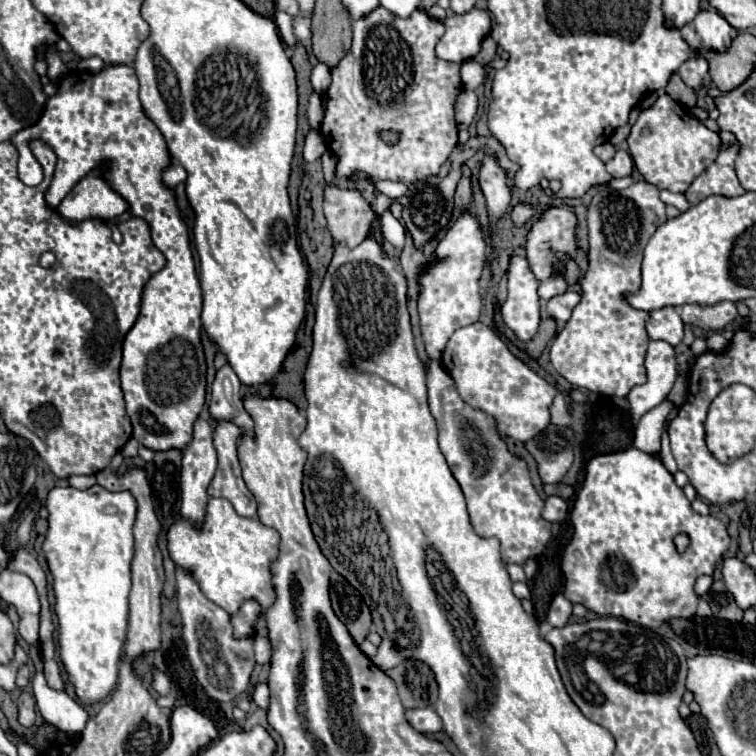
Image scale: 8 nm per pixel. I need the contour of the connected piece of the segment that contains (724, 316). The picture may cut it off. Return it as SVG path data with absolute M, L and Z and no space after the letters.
M721 301L715 305L683 305L681 319L687 325L697 325L705 331L721 331L727 323L735 321L737 309L731 301Z

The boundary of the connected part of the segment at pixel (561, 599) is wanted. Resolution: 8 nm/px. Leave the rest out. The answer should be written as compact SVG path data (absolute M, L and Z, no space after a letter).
M555 595L547 611L547 621L553 627L563 627L569 621L569 617L571 617L571 601L567 601L565 595Z

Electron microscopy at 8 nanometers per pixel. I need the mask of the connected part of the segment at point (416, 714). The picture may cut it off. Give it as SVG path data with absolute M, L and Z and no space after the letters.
M425 707L425 709L407 709L405 711L407 721L411 723L413 729L417 729L419 733L437 733L441 731L441 719L437 717L433 707Z

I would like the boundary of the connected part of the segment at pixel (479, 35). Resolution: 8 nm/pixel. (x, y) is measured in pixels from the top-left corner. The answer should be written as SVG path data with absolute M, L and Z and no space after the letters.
M473 9L465 15L453 15L443 23L447 31L437 43L437 57L455 63L473 59L481 49L481 41L491 31L491 17L481 9Z

